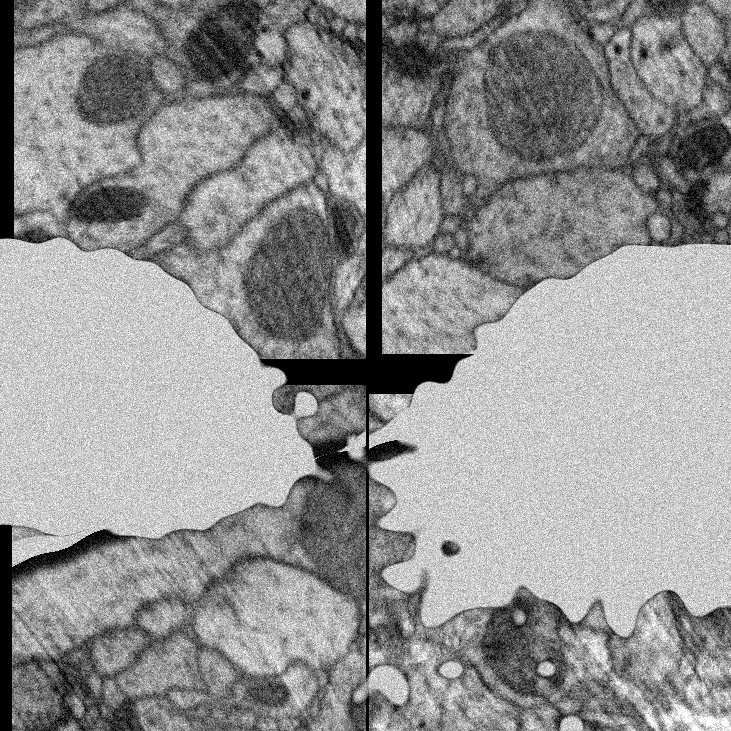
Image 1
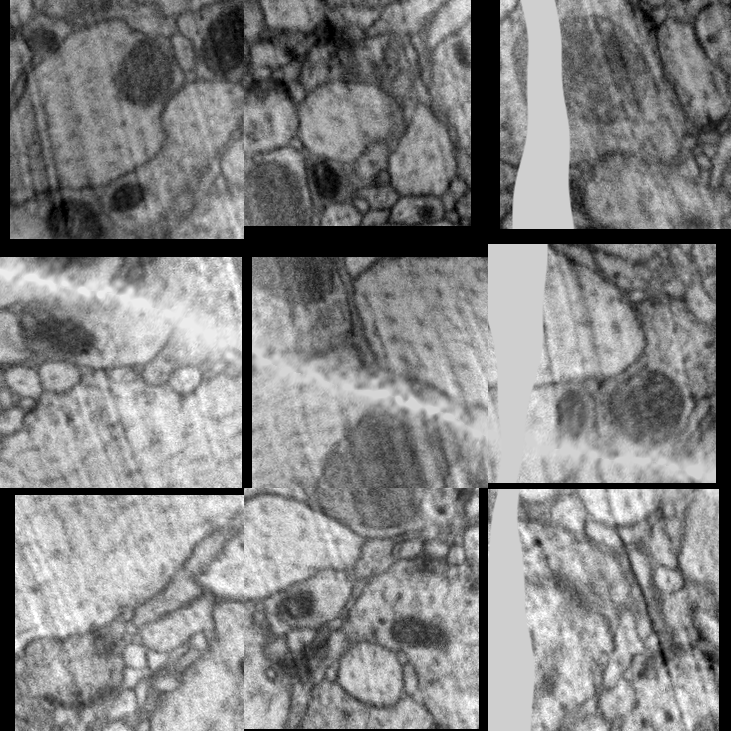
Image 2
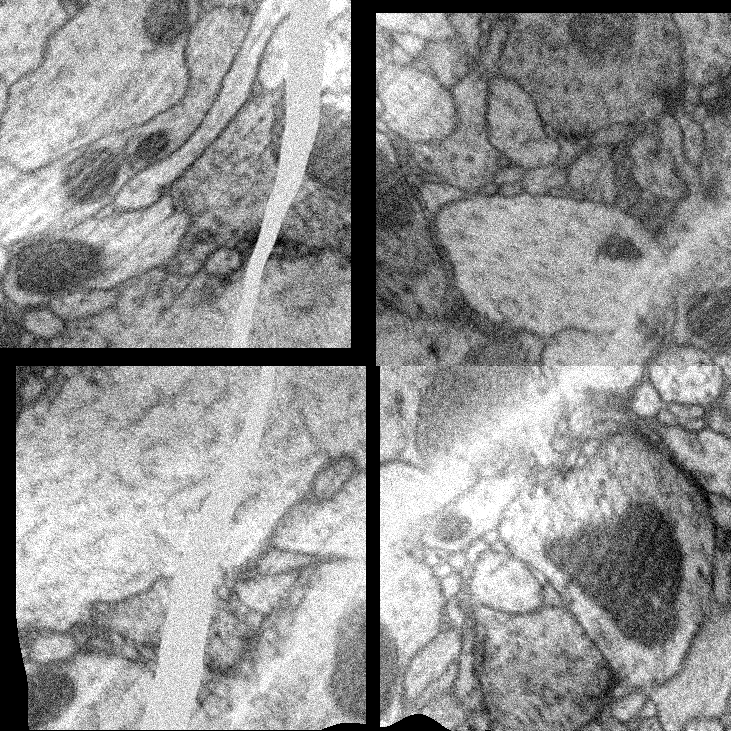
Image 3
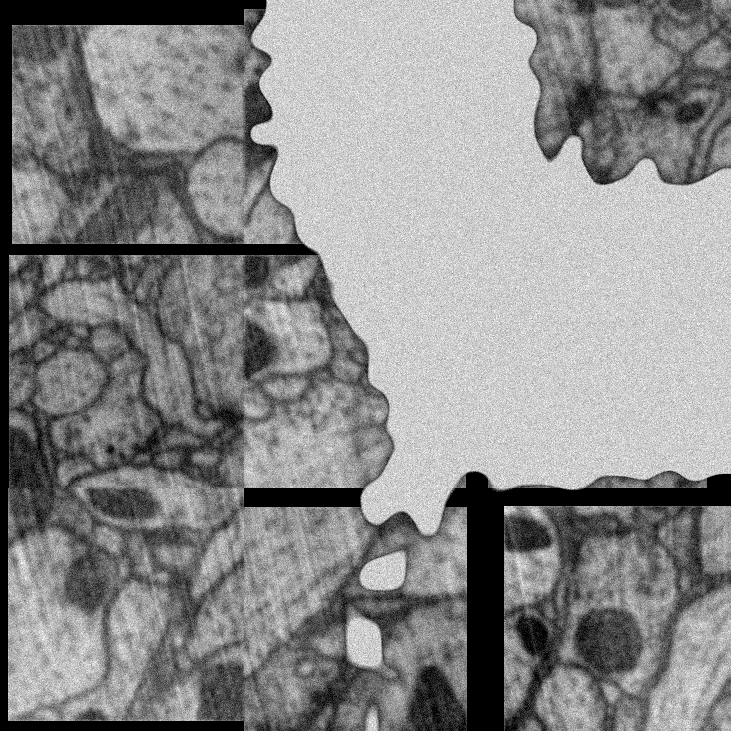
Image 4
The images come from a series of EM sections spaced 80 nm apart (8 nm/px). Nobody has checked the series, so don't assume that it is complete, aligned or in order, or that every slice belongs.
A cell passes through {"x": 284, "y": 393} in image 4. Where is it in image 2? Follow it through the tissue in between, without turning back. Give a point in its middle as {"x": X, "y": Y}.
{"x": 58, "y": 376}

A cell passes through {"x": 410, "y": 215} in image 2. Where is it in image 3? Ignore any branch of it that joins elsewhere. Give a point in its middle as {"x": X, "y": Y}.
{"x": 540, "y": 181}

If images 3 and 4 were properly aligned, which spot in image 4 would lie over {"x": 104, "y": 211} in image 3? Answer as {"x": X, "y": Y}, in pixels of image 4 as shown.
{"x": 270, "y": 293}

